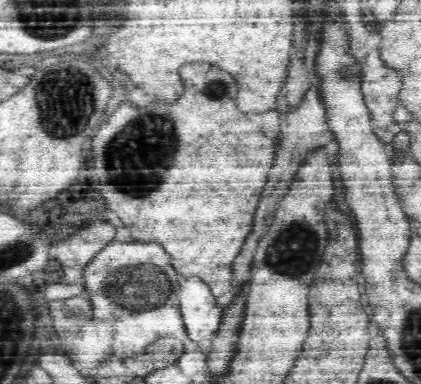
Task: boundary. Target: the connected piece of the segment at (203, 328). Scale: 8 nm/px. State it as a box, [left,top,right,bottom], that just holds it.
[179,277,223,341]

